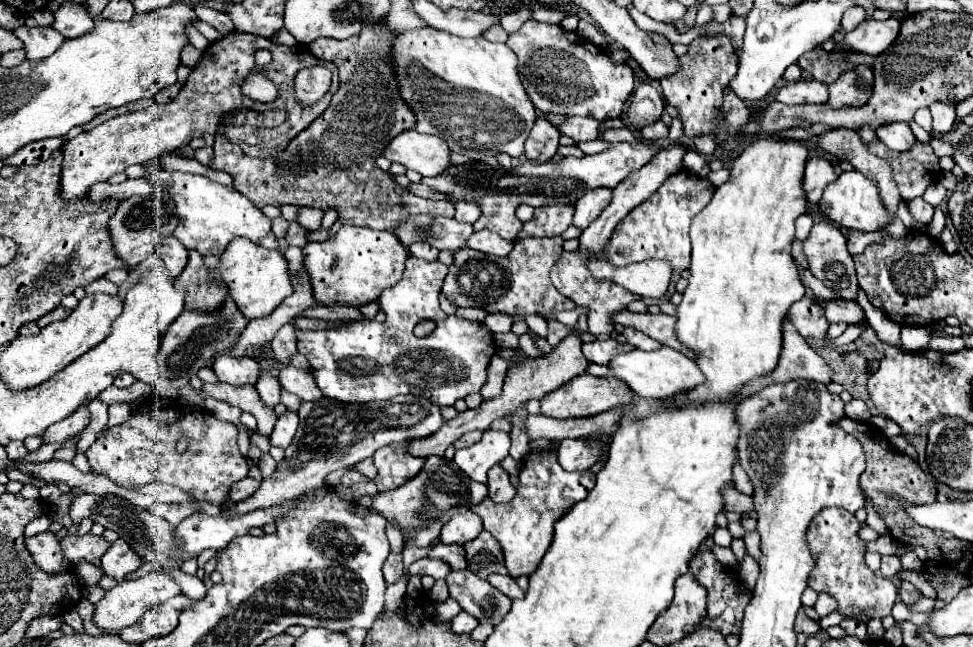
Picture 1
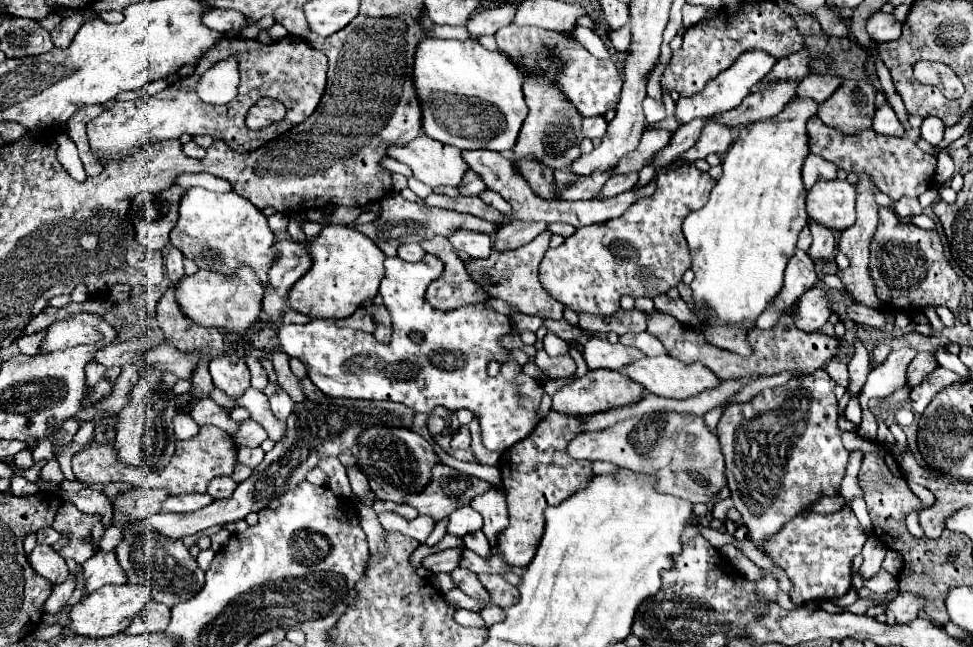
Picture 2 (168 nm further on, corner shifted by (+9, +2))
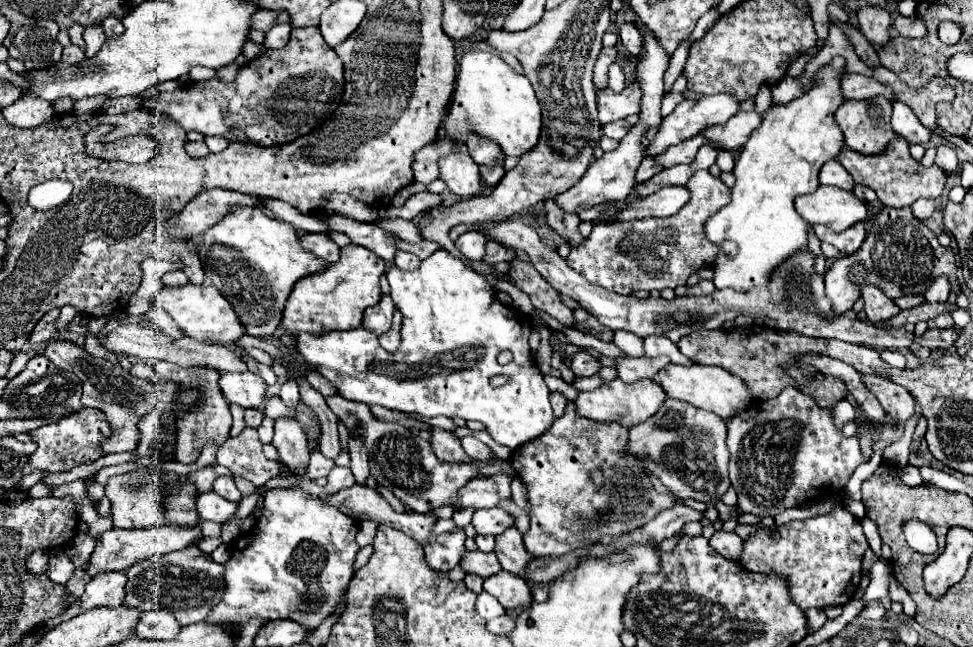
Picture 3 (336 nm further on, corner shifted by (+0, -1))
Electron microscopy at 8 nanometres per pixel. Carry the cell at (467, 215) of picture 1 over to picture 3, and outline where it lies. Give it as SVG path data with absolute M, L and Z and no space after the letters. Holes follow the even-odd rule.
M499 162L495 168L481 168L481 178L483 178L483 186L493 188L499 184L499 180L503 178L503 162Z

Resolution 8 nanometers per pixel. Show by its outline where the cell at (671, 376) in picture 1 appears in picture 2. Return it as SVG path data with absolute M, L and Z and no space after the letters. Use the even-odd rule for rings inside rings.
M670 355L638 359L632 365L624 367L622 373L628 375L630 379L634 379L636 383L640 383L648 393L654 393L654 395L666 397L666 399L688 399L688 397L696 397L698 393L704 393L706 389L716 389L720 385L720 379L706 365L702 365L702 363L690 363L690 365L686 365L682 361L676 361Z

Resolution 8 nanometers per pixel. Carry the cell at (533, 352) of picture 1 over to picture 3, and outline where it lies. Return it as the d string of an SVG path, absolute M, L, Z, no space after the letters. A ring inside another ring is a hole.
M580 351L574 355L578 355L578 364L573 364L574 366L578 365L578 376L593 376L599 370L601 364L591 354Z

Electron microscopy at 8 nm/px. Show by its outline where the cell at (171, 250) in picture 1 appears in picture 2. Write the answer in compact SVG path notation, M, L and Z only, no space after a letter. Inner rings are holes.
M170 249L166 253L166 275L170 281L180 281L184 277L184 265L182 265L184 255L180 249Z

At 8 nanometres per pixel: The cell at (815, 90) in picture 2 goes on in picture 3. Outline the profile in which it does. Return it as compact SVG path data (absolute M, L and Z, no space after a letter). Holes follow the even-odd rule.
M845 74L841 78L841 92L843 92L843 98L863 100L863 98L873 98L873 96L883 94L889 100L893 100L889 86L877 82L875 78L867 78L863 74Z

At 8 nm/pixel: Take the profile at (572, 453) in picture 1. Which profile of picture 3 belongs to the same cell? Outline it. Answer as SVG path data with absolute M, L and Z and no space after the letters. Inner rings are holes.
M665 400L663 406L645 422L637 424L635 428L629 428L629 442L625 448L627 456L635 456L643 468L659 478L669 492L679 498L679 500L699 500L699 502L717 502L721 500L721 496L729 490L731 482L729 482L729 472L727 472L727 464L729 464L729 450L725 446L725 436L727 436L727 428L723 418L719 418L713 412L707 410L699 410L687 402L677 402L677 400Z

